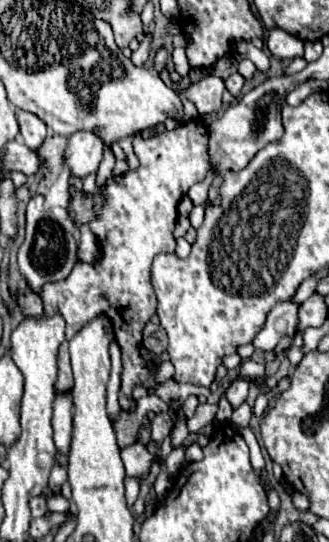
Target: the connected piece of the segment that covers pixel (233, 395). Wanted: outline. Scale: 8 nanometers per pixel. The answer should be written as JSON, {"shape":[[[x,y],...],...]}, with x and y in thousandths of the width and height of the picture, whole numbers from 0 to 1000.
{"shape":[[[714,701],[714,705],[690,716],[684,731],[690,731],[690,738],[696,738],[696,745],[702,745],[708,756],[720,756],[720,753],[745,742],[751,723],[757,723],[757,705],[745,705],[745,701]]]}

